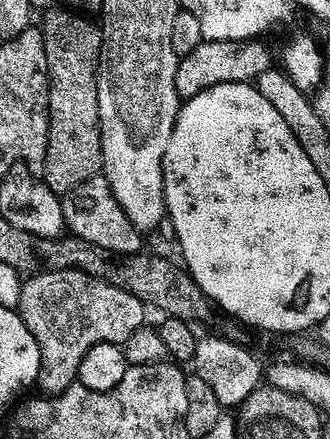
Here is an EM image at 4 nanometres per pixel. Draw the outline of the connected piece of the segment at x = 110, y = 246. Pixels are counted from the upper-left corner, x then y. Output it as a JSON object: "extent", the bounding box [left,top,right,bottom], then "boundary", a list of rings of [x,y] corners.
{"extent":[64,175,146,255],"boundary":[[[104,175],[92,177],[87,183],[83,183],[64,202],[64,206],[68,232],[94,245],[98,250],[106,254],[109,252],[134,255],[146,248],[144,237],[146,234],[117,201],[117,196]]]}

